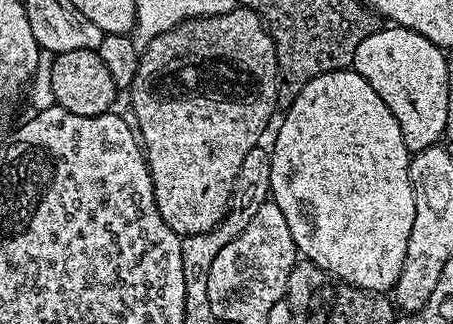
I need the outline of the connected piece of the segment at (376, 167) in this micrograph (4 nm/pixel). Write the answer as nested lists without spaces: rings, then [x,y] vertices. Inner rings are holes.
[[[353,68],[316,76],[283,114],[270,150],[270,193],[288,220],[288,232],[292,232],[299,255],[358,290],[389,291],[404,268],[404,252],[408,252],[408,236],[412,236],[412,220],[416,220],[410,179],[412,152],[404,144],[396,116]]]

